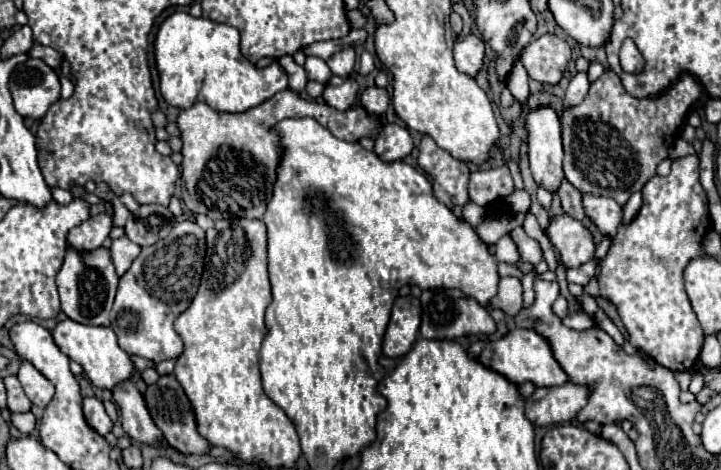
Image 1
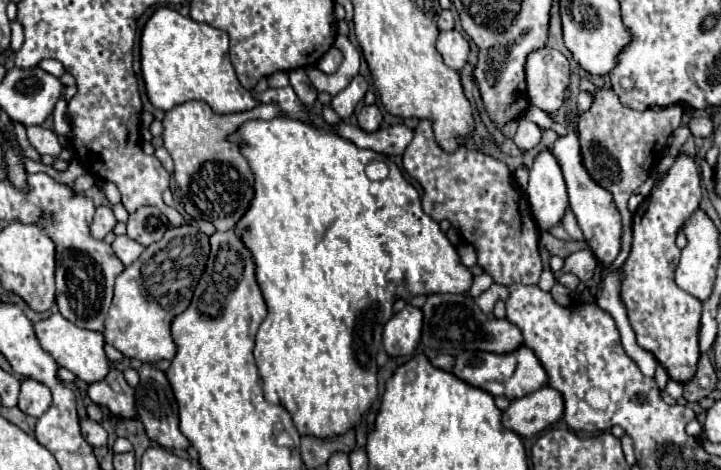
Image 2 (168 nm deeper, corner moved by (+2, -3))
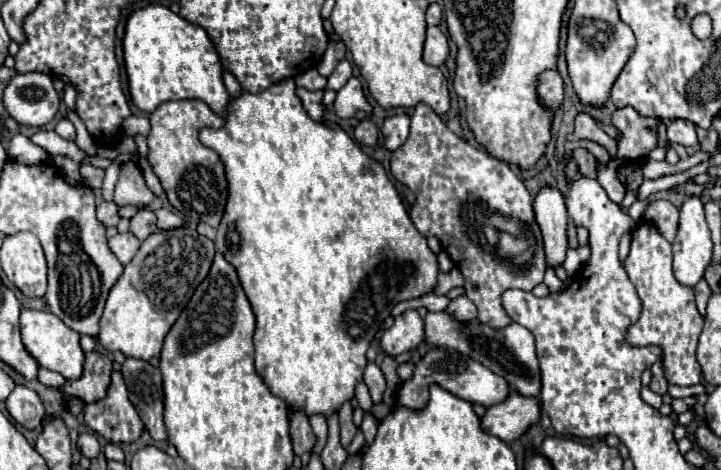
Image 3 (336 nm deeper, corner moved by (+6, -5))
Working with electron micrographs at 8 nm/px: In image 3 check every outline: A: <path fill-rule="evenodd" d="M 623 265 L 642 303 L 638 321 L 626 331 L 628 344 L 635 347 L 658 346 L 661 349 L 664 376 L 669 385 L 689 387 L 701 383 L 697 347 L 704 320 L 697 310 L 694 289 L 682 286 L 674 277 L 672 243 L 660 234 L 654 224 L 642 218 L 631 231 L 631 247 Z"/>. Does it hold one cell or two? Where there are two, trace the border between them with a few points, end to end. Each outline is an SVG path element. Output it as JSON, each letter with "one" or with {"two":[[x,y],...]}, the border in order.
{"A":"one"}

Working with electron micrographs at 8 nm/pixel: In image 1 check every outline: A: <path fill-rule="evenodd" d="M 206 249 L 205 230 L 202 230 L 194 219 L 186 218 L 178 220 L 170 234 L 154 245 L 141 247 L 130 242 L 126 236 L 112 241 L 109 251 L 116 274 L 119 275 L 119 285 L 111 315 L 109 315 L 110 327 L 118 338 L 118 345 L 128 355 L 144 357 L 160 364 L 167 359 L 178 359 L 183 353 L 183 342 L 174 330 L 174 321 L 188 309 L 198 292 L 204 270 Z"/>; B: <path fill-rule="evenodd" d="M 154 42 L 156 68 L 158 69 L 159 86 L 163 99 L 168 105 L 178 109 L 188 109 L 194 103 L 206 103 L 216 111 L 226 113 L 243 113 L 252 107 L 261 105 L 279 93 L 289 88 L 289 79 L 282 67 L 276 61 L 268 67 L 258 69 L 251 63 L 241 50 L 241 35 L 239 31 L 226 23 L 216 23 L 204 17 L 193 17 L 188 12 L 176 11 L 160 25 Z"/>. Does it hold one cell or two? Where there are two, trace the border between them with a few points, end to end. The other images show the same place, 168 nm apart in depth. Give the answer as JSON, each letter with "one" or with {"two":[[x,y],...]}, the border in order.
{"A":{"two":[[141,247],[131,265],[119,277]]},"B":"one"}

